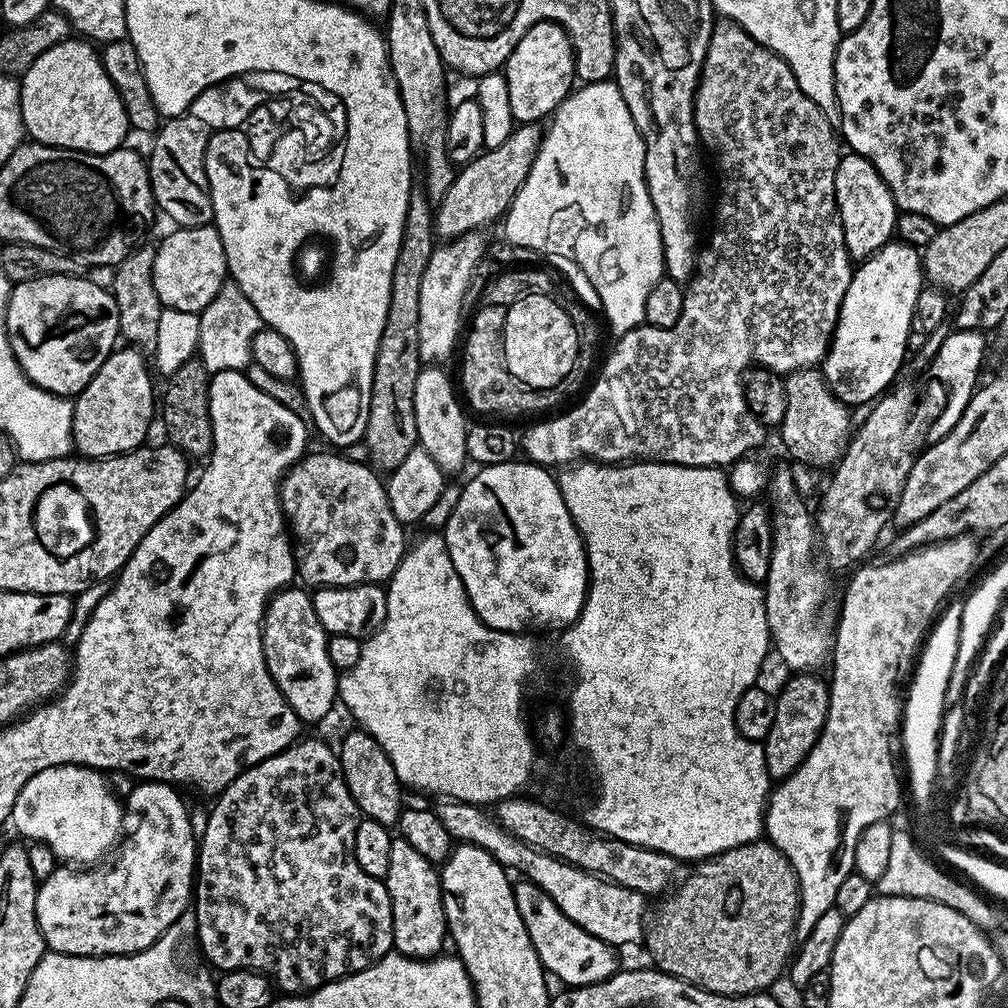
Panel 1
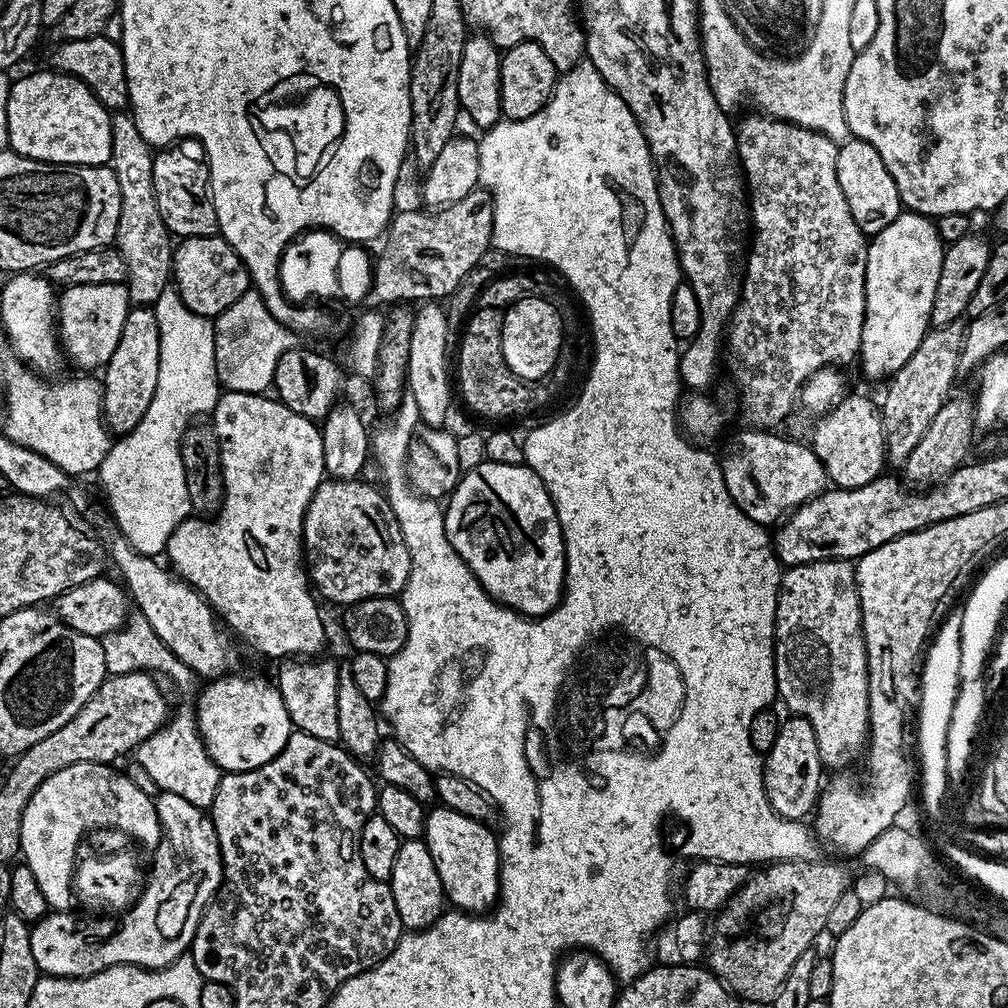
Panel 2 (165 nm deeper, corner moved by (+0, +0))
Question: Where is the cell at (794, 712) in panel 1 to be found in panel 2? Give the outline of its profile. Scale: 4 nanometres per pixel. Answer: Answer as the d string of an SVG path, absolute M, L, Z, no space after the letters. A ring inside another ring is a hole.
M789 715L781 719L778 738L774 746L762 760L764 766L764 793L770 806L777 814L787 820L803 821L804 815L811 813L820 799L822 780L820 775L826 772L818 754L818 738L814 738L814 726L806 718Z

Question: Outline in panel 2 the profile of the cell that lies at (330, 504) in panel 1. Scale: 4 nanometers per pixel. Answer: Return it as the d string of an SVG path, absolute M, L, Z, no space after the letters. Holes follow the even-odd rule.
M360 478L321 480L314 498L310 498L310 506L304 515L302 552L306 557L306 571L315 591L321 597L324 595L332 604L351 606L375 596L395 597L403 593L412 569L408 547L398 526L398 518L394 518L394 510L388 497L377 485L375 488L374 485L363 484L362 481Z

